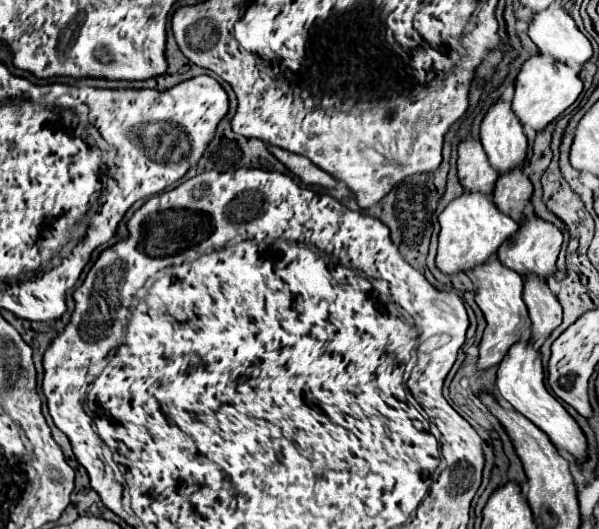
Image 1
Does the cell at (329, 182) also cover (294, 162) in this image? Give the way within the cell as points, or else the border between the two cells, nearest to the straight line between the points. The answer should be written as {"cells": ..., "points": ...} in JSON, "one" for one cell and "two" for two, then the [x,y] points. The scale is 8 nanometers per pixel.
{"cells":"one","points":[[312,173]]}

